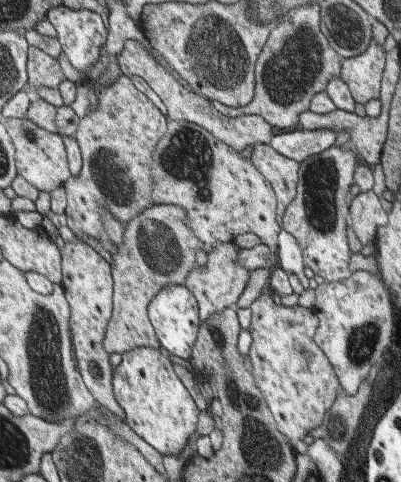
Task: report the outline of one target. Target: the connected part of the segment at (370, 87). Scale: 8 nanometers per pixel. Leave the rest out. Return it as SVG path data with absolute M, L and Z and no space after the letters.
M371 39L364 53L342 59L341 81L347 84L352 98L358 104L379 98L384 54L382 46Z

